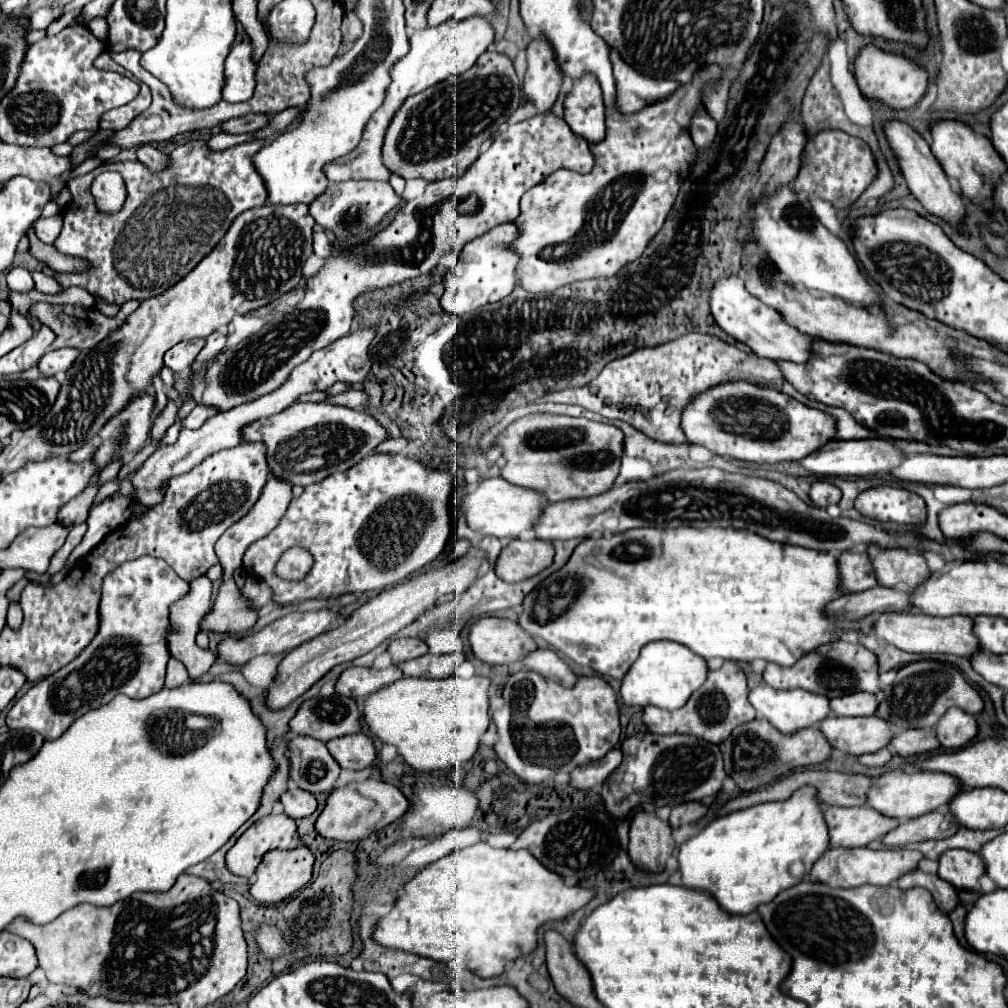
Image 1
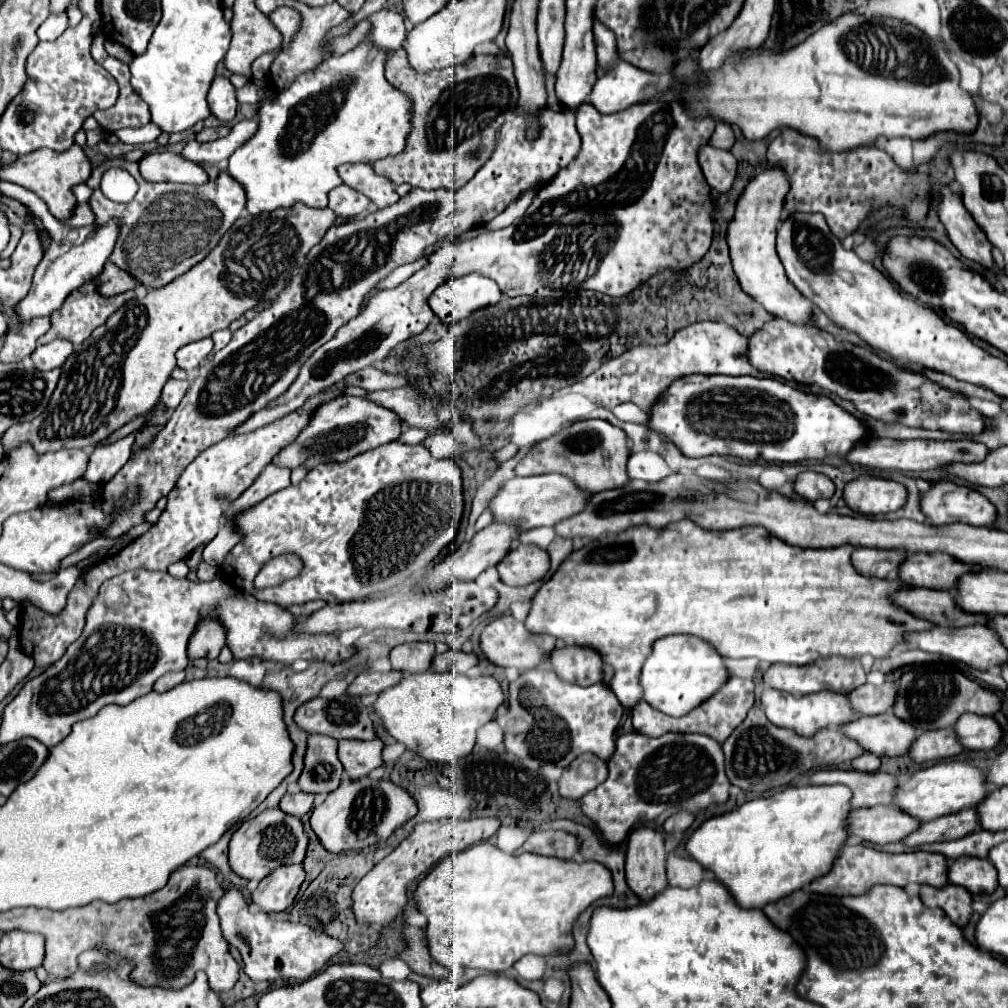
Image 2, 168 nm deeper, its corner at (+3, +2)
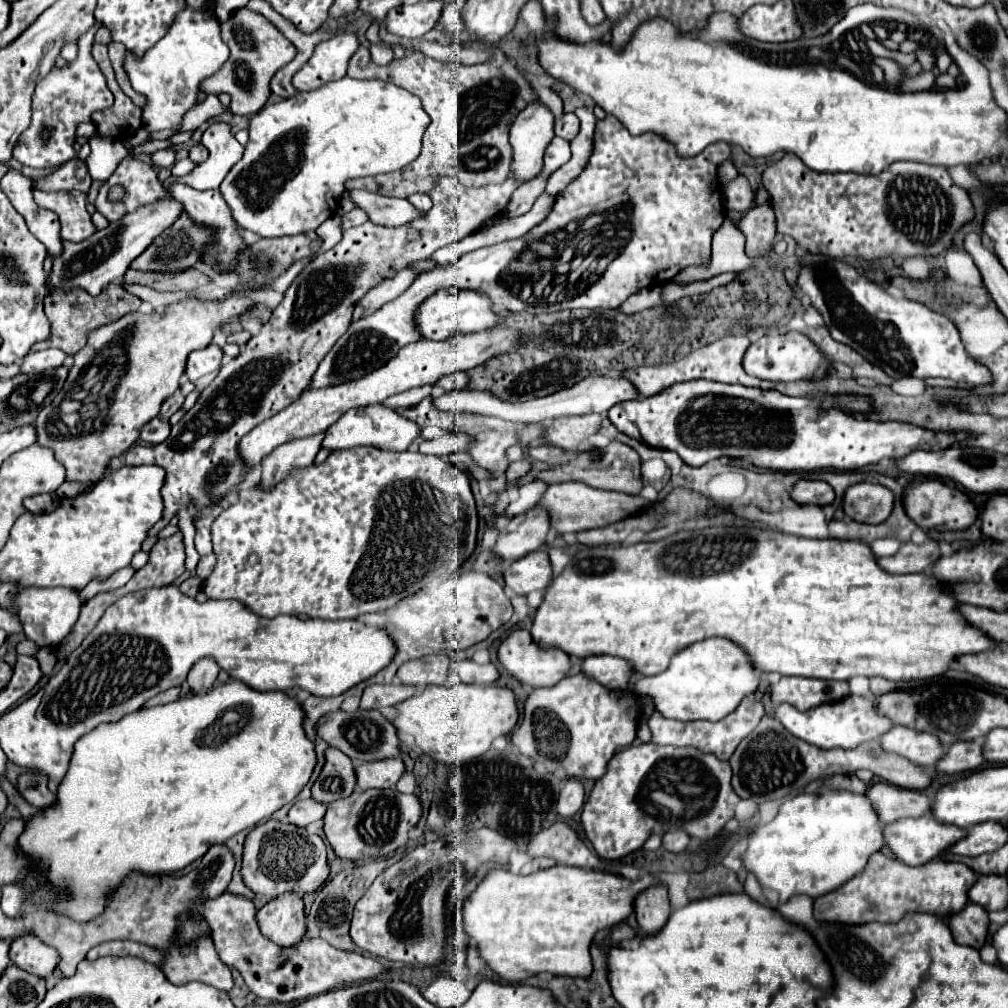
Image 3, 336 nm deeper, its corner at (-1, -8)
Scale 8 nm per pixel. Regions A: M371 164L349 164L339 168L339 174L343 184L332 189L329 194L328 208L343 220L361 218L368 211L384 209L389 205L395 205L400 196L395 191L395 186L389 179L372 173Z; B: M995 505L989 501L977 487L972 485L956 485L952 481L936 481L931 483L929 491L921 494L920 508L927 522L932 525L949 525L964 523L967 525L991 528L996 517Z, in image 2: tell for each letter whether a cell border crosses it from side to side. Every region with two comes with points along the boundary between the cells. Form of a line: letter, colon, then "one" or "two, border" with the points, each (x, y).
A: two, border (342, 184), (361, 192), (373, 206)
B: one

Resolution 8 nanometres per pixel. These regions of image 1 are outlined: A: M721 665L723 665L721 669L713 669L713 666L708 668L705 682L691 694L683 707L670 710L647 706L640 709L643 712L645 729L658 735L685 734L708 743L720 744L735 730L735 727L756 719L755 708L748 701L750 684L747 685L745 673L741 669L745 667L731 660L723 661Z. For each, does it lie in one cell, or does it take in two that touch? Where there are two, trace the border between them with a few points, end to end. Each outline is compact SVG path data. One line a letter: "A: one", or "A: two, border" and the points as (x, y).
A: one

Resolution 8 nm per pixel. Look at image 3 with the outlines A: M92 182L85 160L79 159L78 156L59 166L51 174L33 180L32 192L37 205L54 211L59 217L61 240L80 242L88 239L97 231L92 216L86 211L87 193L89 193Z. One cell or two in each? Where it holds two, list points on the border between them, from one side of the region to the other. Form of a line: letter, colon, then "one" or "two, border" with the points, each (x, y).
A: two, border (33, 188), (36, 187), (46, 191), (77, 189), (86, 194)

